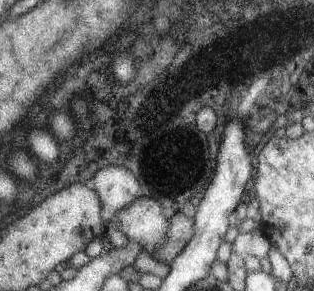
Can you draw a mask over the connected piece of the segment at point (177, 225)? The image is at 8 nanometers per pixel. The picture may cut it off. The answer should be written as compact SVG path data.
M177 212L171 216L168 238L159 249L156 249L155 253L151 253L153 258L170 266L181 254L183 248L191 242L195 234L195 220L194 217L191 218L183 212Z

